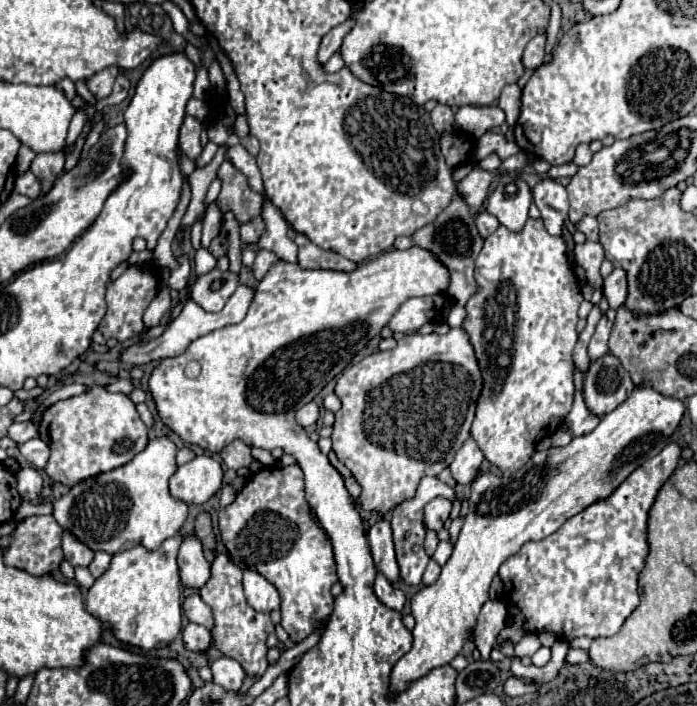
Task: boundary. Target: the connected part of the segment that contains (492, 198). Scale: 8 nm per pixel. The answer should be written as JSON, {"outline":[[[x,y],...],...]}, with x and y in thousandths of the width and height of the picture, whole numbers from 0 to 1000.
{"outline":[[[723,246],[714,263],[700,278],[700,300],[717,312],[729,326],[746,329],[758,312],[758,295],[763,289],[763,272],[758,261],[740,246]]]}

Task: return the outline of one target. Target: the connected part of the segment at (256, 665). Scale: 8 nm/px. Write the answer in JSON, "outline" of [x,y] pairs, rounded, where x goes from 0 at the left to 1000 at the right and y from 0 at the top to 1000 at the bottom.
{"outline":[[[310,785],[310,793],[304,796],[304,816],[287,833],[287,844],[304,861],[307,870],[307,887],[301,892],[307,904],[307,918],[313,918],[321,929],[344,938],[344,943],[356,958],[373,960],[385,946],[382,904],[385,898],[393,895],[393,884],[387,881],[385,870],[370,870],[364,861],[353,856],[347,839],[347,807],[336,802],[327,793],[327,788]]]}

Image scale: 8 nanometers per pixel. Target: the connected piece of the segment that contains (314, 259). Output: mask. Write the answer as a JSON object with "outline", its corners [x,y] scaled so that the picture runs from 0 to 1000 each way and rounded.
{"outline":[[[425,331],[422,346],[428,348],[428,377],[433,380],[471,380],[471,382],[508,382],[511,371],[502,371],[482,357],[462,354],[451,343],[445,343],[436,331]]]}

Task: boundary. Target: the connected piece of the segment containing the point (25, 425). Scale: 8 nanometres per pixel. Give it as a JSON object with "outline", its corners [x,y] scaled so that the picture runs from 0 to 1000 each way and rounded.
{"outline":[[[29,598],[29,601],[17,601],[11,606],[11,620],[17,620],[26,629],[34,629],[37,623],[55,618],[55,606],[46,598]]]}

